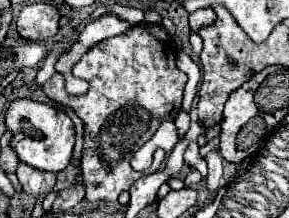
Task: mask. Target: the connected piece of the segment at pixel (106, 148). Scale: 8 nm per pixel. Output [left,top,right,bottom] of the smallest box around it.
[42,25,188,201]

